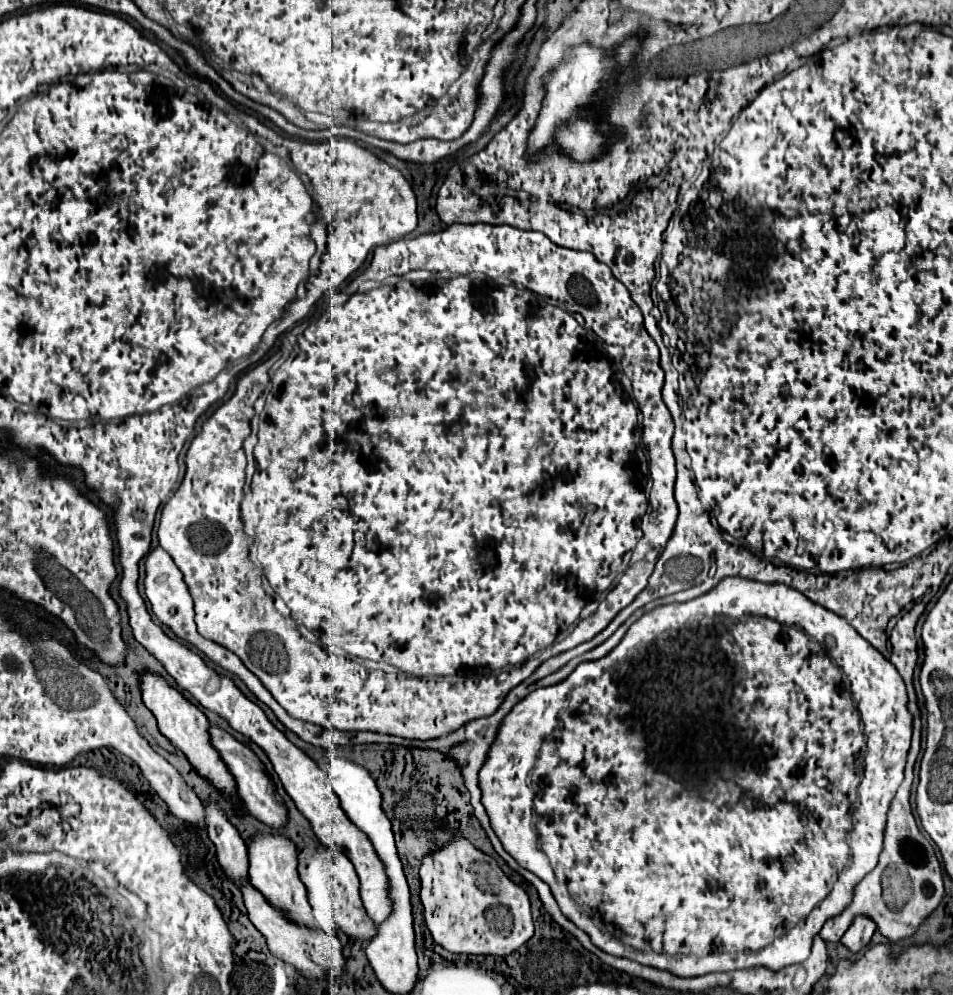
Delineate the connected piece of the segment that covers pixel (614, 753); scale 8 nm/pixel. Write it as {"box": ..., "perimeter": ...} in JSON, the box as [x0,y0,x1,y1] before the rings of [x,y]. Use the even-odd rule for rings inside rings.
{"box":[478,578,914,978],"perimeter":[[[726,578],[726,580],[722,580],[722,582],[720,582],[720,584],[718,584],[718,586],[714,586],[714,588],[712,588],[712,590],[710,590],[710,592],[706,592],[706,594],[702,594],[702,596],[698,596],[698,598],[694,598],[694,600],[690,600],[690,602],[674,602],[674,604],[666,604],[666,606],[658,606],[658,608],[654,608],[654,610],[652,610],[652,612],[646,612],[646,614],[644,614],[644,616],[642,616],[642,618],[640,618],[640,620],[638,620],[638,622],[634,622],[634,624],[632,624],[632,626],[630,626],[630,628],[628,628],[628,632],[626,632],[626,636],[624,636],[624,638],[622,638],[622,642],[620,642],[620,644],[618,644],[618,646],[616,646],[616,648],[614,648],[614,650],[612,650],[612,652],[608,652],[608,654],[606,654],[606,656],[604,656],[604,658],[600,658],[600,660],[594,660],[594,662],[582,662],[582,664],[578,664],[578,668],[576,668],[576,670],[574,670],[574,672],[572,672],[572,674],[570,674],[570,676],[568,676],[568,678],[566,678],[566,680],[562,680],[562,682],[560,682],[560,684],[554,684],[554,686],[548,686],[548,688],[538,688],[538,690],[534,690],[534,692],[532,692],[532,694],[528,694],[528,696],[526,696],[526,698],[524,698],[524,700],[522,700],[522,702],[518,702],[518,704],[516,704],[516,706],[514,706],[514,708],[512,708],[512,710],[510,710],[510,714],[508,714],[508,716],[506,716],[506,718],[504,718],[504,720],[502,720],[502,726],[500,726],[500,728],[498,728],[498,735],[497,735],[497,737],[496,737],[496,739],[495,739],[495,740],[494,740],[494,742],[492,742],[492,748],[490,748],[490,750],[488,750],[488,754],[486,754],[486,762],[484,762],[484,764],[482,764],[482,768],[480,768],[480,772],[478,772],[478,786],[480,786],[480,790],[482,790],[482,804],[484,804],[484,808],[486,808],[486,812],[488,812],[488,816],[490,816],[490,826],[492,826],[492,830],[494,830],[494,832],[496,832],[496,836],[498,836],[498,840],[500,840],[500,842],[502,842],[502,846],[504,846],[504,850],[506,850],[506,852],[510,852],[510,854],[512,854],[512,856],[514,856],[514,858],[516,858],[516,860],[518,860],[518,864],[520,864],[520,866],[522,866],[522,868],[526,868],[526,870],[530,870],[530,872],[532,872],[532,874],[536,874],[536,876],[538,876],[538,878],[542,878],[542,880],[544,880],[544,882],[546,882],[546,884],[548,884],[548,886],[550,886],[550,890],[552,890],[552,894],[554,894],[554,898],[556,898],[556,902],[558,902],[558,906],[560,906],[560,910],[562,910],[562,912],[564,912],[564,916],[566,916],[566,918],[568,918],[568,920],[572,920],[572,922],[574,922],[574,924],[578,924],[578,926],[580,926],[580,930],[584,930],[584,932],[586,932],[586,934],[588,934],[588,936],[590,936],[590,938],[592,938],[592,942],[594,942],[594,944],[596,944],[596,946],[598,946],[598,948],[600,948],[600,950],[602,950],[602,952],[606,952],[606,954],[614,954],[614,952],[618,952],[618,950],[622,950],[622,952],[624,952],[624,954],[622,954],[622,956],[624,956],[624,958],[628,958],[628,960],[636,960],[636,962],[640,962],[640,964],[646,964],[646,966],[652,966],[652,968],[660,968],[660,970],[668,970],[668,972],[672,972],[672,974],[674,974],[674,976],[680,976],[680,978],[692,978],[692,976],[702,976],[702,974],[710,974],[710,972],[714,972],[714,970],[716,970],[716,972],[730,972],[730,970],[748,970],[748,968],[760,968],[760,966],[762,966],[762,968],[768,968],[768,970],[782,970],[782,968],[786,968],[786,966],[790,966],[790,964],[800,964],[800,962],[804,962],[804,960],[806,960],[806,958],[808,958],[808,956],[810,956],[810,948],[812,948],[812,940],[814,940],[814,936],[816,936],[816,934],[818,934],[818,932],[820,932],[820,930],[822,930],[822,926],[824,926],[824,922],[826,922],[826,920],[828,920],[828,918],[834,918],[834,916],[838,916],[838,914],[842,914],[842,912],[844,912],[844,910],[846,910],[846,908],[848,908],[848,906],[850,906],[850,902],[852,902],[852,894],[854,894],[854,886],[856,886],[856,884],[858,884],[858,882],[860,882],[860,880],[862,880],[862,878],[864,878],[864,876],[866,876],[866,874],[868,874],[868,872],[870,872],[870,870],[874,870],[874,868],[876,868],[876,864],[878,864],[878,856],[880,856],[880,852],[882,852],[882,842],[884,842],[884,828],[886,828],[886,814],[888,814],[888,810],[890,810],[890,804],[892,804],[892,800],[894,800],[894,796],[896,796],[896,790],[898,790],[898,786],[900,786],[900,784],[902,784],[902,780],[904,780],[904,766],[906,766],[906,756],[908,756],[908,750],[910,750],[910,740],[912,740],[912,718],[914,718],[914,716],[912,716],[912,714],[910,714],[910,710],[908,710],[908,694],[906,694],[906,684],[904,684],[904,680],[902,680],[902,676],[900,676],[900,674],[898,674],[898,670],[896,670],[896,668],[894,668],[894,666],[892,666],[892,664],[890,664],[890,660],[886,660],[886,658],[884,658],[884,656],[882,656],[882,654],[880,654],[880,652],[878,652],[878,650],[876,650],[876,648],[874,648],[874,646],[872,646],[872,644],[868,644],[868,642],[866,642],[866,640],[864,640],[864,638],[862,638],[862,636],[860,636],[860,634],[858,634],[858,632],[856,632],[856,630],[854,630],[854,628],[852,628],[852,626],[850,626],[850,624],[848,624],[848,622],[846,622],[846,618],[842,618],[842,616],[838,616],[838,614],[834,614],[834,612],[830,612],[830,610],[826,610],[826,608],[822,608],[822,606],[818,606],[818,604],[814,604],[814,602],[810,602],[810,600],[808,600],[808,598],[806,598],[806,596],[804,596],[804,594],[798,594],[798,592],[796,592],[796,590],[790,590],[790,588],[788,588],[788,586],[786,586],[786,584],[770,584],[770,586],[768,586],[768,584],[762,584],[762,582],[750,582],[750,580],[746,580],[746,578]],[[530,714],[544,714],[544,716],[542,716],[542,718],[540,718],[540,720],[538,720],[538,718],[536,718],[536,720],[534,720],[534,718],[528,718],[528,716],[530,716]],[[856,808],[858,808],[858,826],[854,826],[854,824],[852,824],[852,814],[854,814],[854,810],[856,810]],[[850,846],[854,846],[854,862],[850,862],[850,870],[844,870],[844,868],[846,868],[846,864],[848,864],[848,860],[850,860]]]}

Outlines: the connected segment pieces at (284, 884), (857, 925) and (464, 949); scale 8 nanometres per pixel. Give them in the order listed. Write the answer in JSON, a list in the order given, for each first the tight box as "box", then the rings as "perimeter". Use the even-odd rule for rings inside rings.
[{"box":[248,834,318,928],"perimeter":[[[280,834],[274,836],[254,836],[248,844],[250,854],[250,882],[256,890],[264,894],[264,898],[274,904],[288,920],[294,924],[302,924],[306,928],[318,928],[312,916],[312,906],[308,902],[306,886],[300,882],[296,872],[296,846]]]},{"box":[842,916,876,952],"perimeter":[[[858,916],[852,926],[846,930],[846,934],[842,936],[842,944],[850,950],[850,952],[860,952],[870,940],[872,940],[872,934],[874,934],[876,926],[874,922],[870,922],[870,918],[866,916]]]},{"box":[420,838,534,956],"perimeter":[[[456,838],[452,844],[448,844],[442,850],[436,850],[434,854],[426,856],[422,860],[420,868],[420,882],[422,882],[422,904],[424,904],[424,918],[428,924],[428,930],[432,932],[434,940],[454,954],[490,954],[490,956],[508,956],[516,952],[524,942],[528,942],[534,936],[534,922],[530,912],[530,900],[522,886],[514,884],[496,864],[494,858],[488,854],[476,850],[466,838]],[[474,862],[484,862],[490,866],[490,872],[486,878],[478,878],[476,872],[472,872]]]}]

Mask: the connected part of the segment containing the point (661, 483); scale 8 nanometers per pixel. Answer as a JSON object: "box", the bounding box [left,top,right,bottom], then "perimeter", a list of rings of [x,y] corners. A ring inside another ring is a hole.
{"box":[158,223,678,740],"perimeter":[[[456,223],[456,224],[452,224],[452,226],[448,226],[448,228],[446,228],[446,230],[440,230],[440,232],[430,232],[430,234],[422,234],[422,236],[416,236],[416,238],[412,238],[412,239],[410,239],[410,238],[403,238],[403,239],[401,239],[401,240],[399,240],[399,241],[397,241],[397,242],[394,242],[394,243],[392,243],[392,244],[389,244],[389,245],[387,245],[387,246],[380,246],[380,247],[378,247],[378,248],[377,248],[377,249],[376,249],[376,252],[382,252],[382,250],[380,250],[380,248],[386,248],[386,252],[396,252],[396,246],[404,246],[404,266],[408,266],[408,268],[406,268],[406,270],[404,270],[404,274],[403,274],[403,275],[402,275],[402,276],[400,276],[400,274],[392,274],[392,272],[378,272],[378,270],[374,270],[374,268],[372,268],[372,261],[371,261],[371,263],[370,263],[370,265],[369,265],[369,267],[368,267],[368,269],[366,269],[366,270],[365,270],[365,271],[364,271],[364,272],[361,272],[361,273],[360,273],[360,275],[358,275],[358,276],[357,276],[357,277],[356,277],[356,278],[355,278],[355,279],[354,279],[354,281],[352,281],[352,282],[351,282],[351,284],[350,284],[350,285],[349,285],[349,290],[348,290],[348,292],[347,292],[347,293],[348,293],[348,294],[350,294],[350,295],[353,295],[353,294],[354,294],[354,296],[352,296],[352,298],[350,298],[350,300],[348,300],[348,302],[346,302],[346,304],[344,304],[344,306],[334,306],[334,308],[330,308],[330,310],[328,310],[328,312],[326,312],[326,314],[324,314],[324,316],[322,316],[322,318],[320,318],[320,320],[318,320],[318,322],[314,322],[314,324],[310,324],[310,326],[308,326],[308,328],[306,328],[306,330],[304,330],[304,332],[302,332],[302,334],[300,334],[300,336],[298,336],[298,344],[296,344],[296,346],[294,346],[294,350],[292,350],[292,352],[290,352],[290,356],[288,356],[288,360],[286,360],[286,362],[284,362],[284,364],[282,364],[282,366],[280,366],[280,368],[278,368],[278,370],[276,370],[276,374],[274,374],[274,376],[272,376],[272,386],[269,386],[269,383],[268,383],[268,382],[270,382],[270,376],[268,376],[268,370],[270,370],[270,366],[272,366],[272,364],[274,364],[274,362],[276,362],[276,361],[277,361],[277,360],[279,360],[279,359],[280,359],[280,357],[281,357],[281,351],[278,351],[278,352],[276,352],[276,353],[274,353],[274,354],[272,354],[272,355],[271,355],[271,357],[269,357],[269,358],[268,358],[268,360],[264,360],[264,362],[260,362],[260,364],[258,364],[258,366],[254,366],[254,368],[252,368],[252,370],[248,370],[248,372],[246,372],[246,374],[242,374],[242,376],[240,376],[240,378],[246,378],[246,388],[240,388],[240,378],[238,378],[238,382],[236,382],[236,390],[234,390],[234,394],[232,394],[232,398],[230,398],[230,400],[226,400],[226,402],[224,402],[224,404],[222,404],[222,406],[218,406],[218,410],[216,410],[216,412],[214,412],[214,414],[212,414],[212,416],[210,416],[210,418],[206,418],[206,420],[204,420],[204,424],[202,424],[202,428],[200,428],[200,432],[198,432],[198,434],[196,434],[196,436],[194,436],[194,440],[192,440],[192,444],[190,444],[190,448],[188,448],[188,452],[186,452],[186,460],[184,460],[184,462],[186,462],[186,474],[184,474],[184,480],[182,480],[182,484],[180,484],[180,488],[178,488],[178,490],[176,490],[176,492],[174,492],[174,496],[172,496],[172,498],[170,498],[170,500],[168,500],[168,502],[166,502],[166,504],[164,504],[164,510],[162,510],[162,518],[160,518],[160,520],[162,520],[162,522],[160,522],[160,530],[158,530],[158,538],[160,538],[160,546],[162,546],[162,548],[164,548],[164,550],[166,550],[166,552],[168,552],[168,554],[170,554],[170,556],[172,556],[172,560],[174,560],[174,562],[176,562],[176,566],[178,566],[178,568],[180,568],[180,570],[182,570],[182,574],[184,574],[184,582],[186,582],[186,584],[188,584],[188,588],[190,588],[190,594],[192,594],[192,598],[194,598],[194,608],[196,608],[196,624],[198,624],[198,632],[200,632],[200,634],[202,634],[202,636],[204,636],[204,638],[208,638],[208,640],[212,640],[212,642],[216,642],[216,644],[222,644],[222,646],[224,646],[224,648],[228,648],[228,650],[232,650],[232,652],[234,652],[234,654],[236,654],[236,656],[238,656],[238,658],[240,658],[240,660],[242,660],[242,662],[244,662],[244,666],[246,666],[246,668],[248,668],[248,670],[250,670],[250,672],[254,672],[254,674],[256,674],[256,676],[258,676],[258,678],[260,678],[260,680],[262,680],[262,684],[266,684],[266,688],[268,688],[268,690],[270,690],[270,692],[272,692],[272,696],[274,696],[274,698],[276,698],[276,702],[278,702],[278,704],[280,704],[280,706],[282,706],[282,708],[284,708],[284,710],[286,710],[286,712],[288,712],[288,714],[290,714],[290,716],[294,716],[294,718],[300,718],[300,720],[306,720],[306,722],[312,722],[312,724],[320,724],[320,726],[324,726],[324,728],[338,728],[338,730],[368,730],[368,732],[380,732],[380,734],[392,734],[392,736],[400,736],[400,738],[412,738],[412,740],[432,740],[432,738],[440,738],[440,736],[446,736],[446,734],[452,734],[452,732],[454,732],[454,730],[458,730],[458,728],[460,728],[460,726],[464,726],[464,724],[466,724],[466,722],[470,722],[470,720],[476,720],[476,718],[484,718],[484,716],[492,716],[492,714],[494,714],[494,712],[496,712],[496,710],[498,710],[498,706],[500,706],[500,704],[502,704],[502,702],[504,702],[504,698],[506,698],[506,694],[508,694],[508,692],[510,692],[510,690],[512,690],[512,688],[514,688],[514,686],[518,686],[518,684],[520,684],[520,682],[522,682],[522,680],[526,680],[526,678],[528,678],[528,676],[530,676],[530,674],[532,674],[532,672],[534,672],[534,670],[536,670],[536,668],[538,668],[538,666],[540,666],[540,664],[542,664],[542,662],[544,662],[544,660],[548,660],[548,658],[550,658],[550,656],[556,656],[556,654],[560,654],[560,652],[566,652],[566,650],[570,650],[570,648],[574,648],[574,646],[578,646],[578,644],[582,644],[582,642],[586,642],[586,640],[590,640],[590,638],[594,638],[594,636],[596,636],[596,634],[598,634],[598,632],[602,632],[602,630],[604,630],[604,628],[606,628],[606,626],[608,626],[608,624],[610,624],[610,620],[612,620],[612,618],[614,618],[614,616],[616,616],[616,614],[618,614],[618,612],[620,612],[620,610],[622,610],[622,608],[626,608],[626,606],[628,606],[628,604],[632,604],[632,602],[634,602],[634,598],[636,598],[636,596],[638,596],[638,594],[640,594],[640,592],[642,592],[642,590],[644,590],[644,588],[646,588],[646,584],[648,584],[648,572],[650,572],[650,574],[652,574],[652,570],[654,570],[654,566],[656,566],[656,560],[658,560],[658,558],[660,558],[660,554],[662,554],[662,550],[664,550],[664,546],[666,546],[666,542],[668,542],[668,538],[670,538],[670,536],[672,536],[672,530],[674,530],[674,524],[676,524],[676,518],[678,518],[678,506],[676,506],[676,500],[674,500],[674,482],[676,482],[676,462],[674,462],[674,454],[672,454],[672,446],[670,446],[670,440],[672,440],[672,434],[674,434],[674,422],[672,422],[672,416],[670,416],[670,412],[668,412],[668,408],[666,408],[666,404],[664,404],[664,400],[662,400],[662,394],[660,394],[660,390],[662,390],[662,384],[664,384],[664,372],[662,372],[662,368],[660,368],[660,364],[658,364],[658,362],[660,362],[660,354],[658,354],[658,346],[656,346],[656,344],[654,344],[654,340],[652,340],[652,338],[650,338],[650,334],[648,334],[648,332],[646,332],[646,328],[644,328],[644,324],[642,324],[642,312],[640,312],[640,308],[638,308],[638,306],[636,306],[636,302],[634,302],[634,300],[632,300],[632,298],[630,298],[630,292],[628,292],[628,288],[626,288],[626,286],[624,286],[624,284],[622,284],[622,282],[620,282],[620,280],[616,280],[616,278],[614,278],[614,274],[612,274],[612,270],[610,270],[610,268],[608,268],[608,266],[606,266],[606,264],[602,264],[602,262],[598,262],[598,260],[596,260],[596,258],[594,258],[594,256],[592,256],[592,254],[588,254],[588,252],[574,252],[574,250],[570,250],[570,248],[560,248],[560,246],[556,246],[556,244],[554,244],[554,242],[550,242],[550,240],[548,240],[548,238],[546,238],[546,236],[544,236],[544,234],[538,234],[538,232],[522,232],[522,230],[518,230],[518,228],[514,228],[514,226],[506,226],[506,224],[502,224],[502,226],[492,226],[492,224],[486,224],[486,223],[476,223],[476,224],[460,224],[460,223]],[[496,278],[508,278],[508,280],[510,280],[510,282],[514,282],[514,284],[522,284],[522,286],[524,286],[524,288],[516,288],[516,286],[512,286],[512,284],[506,284],[506,286],[504,286],[504,284],[498,284],[498,282],[494,282],[494,280],[496,280]],[[358,282],[359,282],[359,285],[366,285],[366,293],[360,293],[360,292],[357,292],[357,288],[358,288]],[[538,294],[540,294],[540,296],[548,296],[548,298],[554,298],[554,300],[558,300],[558,302],[560,302],[560,304],[562,304],[562,306],[564,306],[564,308],[566,308],[566,310],[570,310],[570,312],[578,312],[578,314],[582,314],[582,318],[584,318],[584,320],[586,320],[586,328],[588,328],[588,330],[592,330],[592,332],[594,332],[594,334],[596,334],[596,336],[598,336],[598,338],[594,338],[594,334],[590,334],[590,332],[588,332],[588,330],[584,330],[584,328],[582,328],[582,326],[580,326],[580,324],[578,324],[578,322],[576,322],[576,318],[574,318],[574,316],[572,316],[572,314],[570,314],[570,312],[566,312],[566,310],[562,310],[562,308],[558,308],[558,306],[552,306],[552,304],[548,304],[548,302],[546,302],[546,300],[542,300],[542,298],[540,298],[540,296],[538,296]],[[600,338],[602,338],[602,340],[604,340],[604,342],[606,342],[606,344],[618,344],[618,346],[622,346],[622,348],[624,348],[624,360],[622,360],[622,366],[624,366],[624,374],[626,374],[626,376],[628,376],[628,378],[630,378],[630,382],[632,382],[632,394],[634,394],[634,398],[636,398],[636,402],[638,402],[638,408],[640,408],[640,412],[642,412],[642,416],[643,416],[643,423],[642,423],[642,442],[640,442],[640,432],[638,432],[638,423],[637,423],[637,421],[638,421],[638,420],[637,420],[637,415],[638,415],[638,409],[637,409],[637,407],[636,407],[636,406],[634,406],[634,402],[632,402],[632,398],[630,398],[630,396],[628,396],[628,394],[626,394],[626,392],[624,392],[624,388],[622,388],[622,384],[620,384],[620,380],[618,380],[618,376],[616,376],[616,366],[614,366],[614,360],[612,360],[612,358],[610,358],[610,356],[608,356],[608,352],[606,352],[606,346],[604,346],[604,342],[602,342],[602,340],[600,340]],[[266,384],[268,384],[268,385],[267,385],[267,387],[266,387],[266,389],[265,389],[265,391],[270,391],[270,394],[268,394],[268,396],[266,396],[266,406],[264,406],[264,407],[255,407],[255,411],[256,411],[256,413],[255,413],[255,416],[254,416],[254,402],[256,402],[256,398],[258,398],[258,396],[260,396],[260,394],[262,394],[262,392],[264,392],[264,386],[266,386]],[[263,408],[264,408],[264,410],[266,410],[266,418],[270,418],[270,424],[259,424],[259,413],[260,413],[260,412],[261,412],[261,411],[262,411],[262,412],[264,412],[264,410],[263,410]],[[642,444],[643,444],[643,445],[644,445],[644,447],[646,447],[646,450],[648,450],[648,456],[650,456],[650,476],[652,476],[652,494],[650,494],[650,506],[652,506],[652,512],[650,512],[650,522],[648,522],[648,524],[644,524],[644,526],[642,526],[642,530],[640,530],[640,522],[642,522],[642,514],[644,514],[644,512],[646,512],[646,506],[648,506],[648,500],[646,500],[646,480],[648,480],[648,466],[646,466],[646,464],[644,464],[644,458],[642,458],[642,452],[640,452],[640,446],[642,446]],[[242,494],[246,494],[246,526],[248,526],[248,528],[250,528],[250,530],[254,530],[254,534],[252,534],[252,532],[250,532],[250,540],[252,540],[252,544],[254,544],[254,546],[256,546],[256,548],[258,548],[258,556],[256,556],[256,558],[258,558],[258,562],[250,562],[250,558],[248,558],[248,538],[246,538],[246,534],[244,534],[244,530],[242,530],[242,518],[240,518],[240,502],[242,502],[242,504],[244,504],[244,500],[242,500]],[[646,554],[650,554],[650,564],[648,564],[648,560],[646,560],[646,558],[642,558],[642,556],[646,556]],[[618,574],[622,574],[622,578],[620,578],[620,582],[618,582],[618,584],[616,584],[616,586],[614,586],[614,588],[612,588],[612,590],[610,590],[610,592],[608,592],[608,594],[606,594],[606,596],[604,596],[604,600],[600,600],[600,598],[602,598],[602,592],[606,592],[606,590],[608,590],[608,588],[610,588],[610,586],[612,586],[612,582],[614,582],[614,578],[616,578],[616,576],[618,576]],[[240,594],[246,594],[246,604],[240,604]],[[592,600],[600,600],[600,604],[598,604],[598,610],[596,610],[596,612],[594,612],[594,614],[592,614],[592,616],[588,616],[588,618],[584,618],[584,620],[580,620],[580,622],[578,622],[578,624],[576,624],[576,626],[572,626],[572,624],[574,624],[574,622],[576,622],[576,620],[578,620],[578,618],[580,618],[580,612],[582,612],[582,610],[584,610],[584,606],[586,606],[586,602],[588,602],[588,604],[590,604],[590,602],[592,602]]]}

